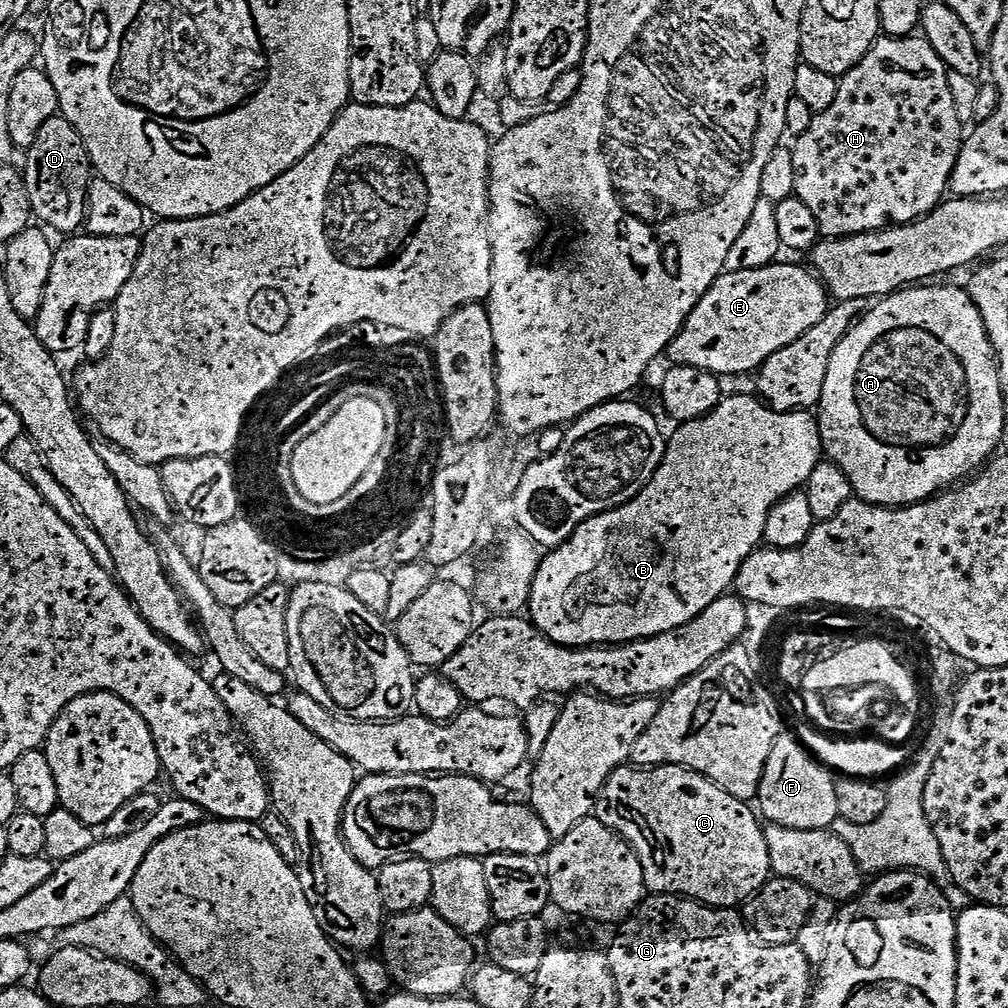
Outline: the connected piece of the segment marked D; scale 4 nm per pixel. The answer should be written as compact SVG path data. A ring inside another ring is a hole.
M63 115L50 117L38 130L38 138L26 150L22 175L33 217L53 233L76 234L85 227L88 211L88 186L94 179L94 169L84 149L84 139Z

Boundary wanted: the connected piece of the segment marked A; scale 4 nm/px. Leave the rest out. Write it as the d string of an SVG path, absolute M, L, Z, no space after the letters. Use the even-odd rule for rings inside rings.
M940 282L933 283L931 286L909 286L873 303L867 313L856 320L833 351L830 366L826 370L822 398L818 405L820 442L827 459L845 472L846 478L852 483L853 493L863 503L874 504L881 508L902 508L910 504L918 504L922 500L931 500L941 490L971 477L993 459L997 451L995 448L999 446L1000 439L1004 436L1004 400L1006 400L1006 393L1000 385L1000 369L996 363L996 354L992 351L992 340L988 336L980 312L972 303L971 295L965 289L963 292L962 289L951 288L948 284L940 285ZM908 320L936 320L932 324L932 337L928 337L920 328L911 332L907 328Z

